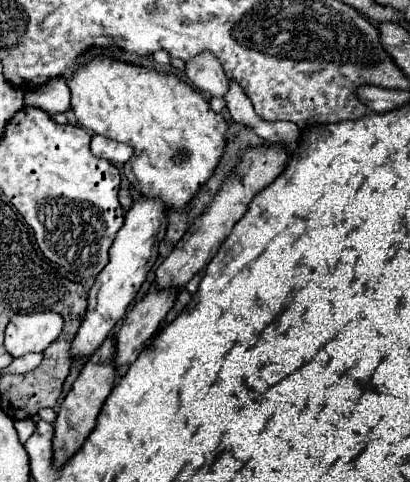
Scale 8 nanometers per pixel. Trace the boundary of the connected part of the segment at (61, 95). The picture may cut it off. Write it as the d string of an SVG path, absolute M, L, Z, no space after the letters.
M64 77L50 79L46 85L40 85L34 91L26 91L24 105L44 109L50 115L68 111L70 109L70 89L64 83Z

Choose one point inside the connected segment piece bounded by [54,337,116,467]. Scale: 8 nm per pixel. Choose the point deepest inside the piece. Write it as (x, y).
(77, 417)

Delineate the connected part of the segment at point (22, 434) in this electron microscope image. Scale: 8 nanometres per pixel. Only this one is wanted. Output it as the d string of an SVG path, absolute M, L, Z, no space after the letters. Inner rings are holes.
M31 418L14 422L14 427L17 431L19 441L24 444L33 432L36 431L36 423L34 423L34 419Z

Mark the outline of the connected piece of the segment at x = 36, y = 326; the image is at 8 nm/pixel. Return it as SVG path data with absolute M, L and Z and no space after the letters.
M54 311L14 315L4 331L4 349L12 357L22 357L32 351L44 351L62 331L64 321Z

